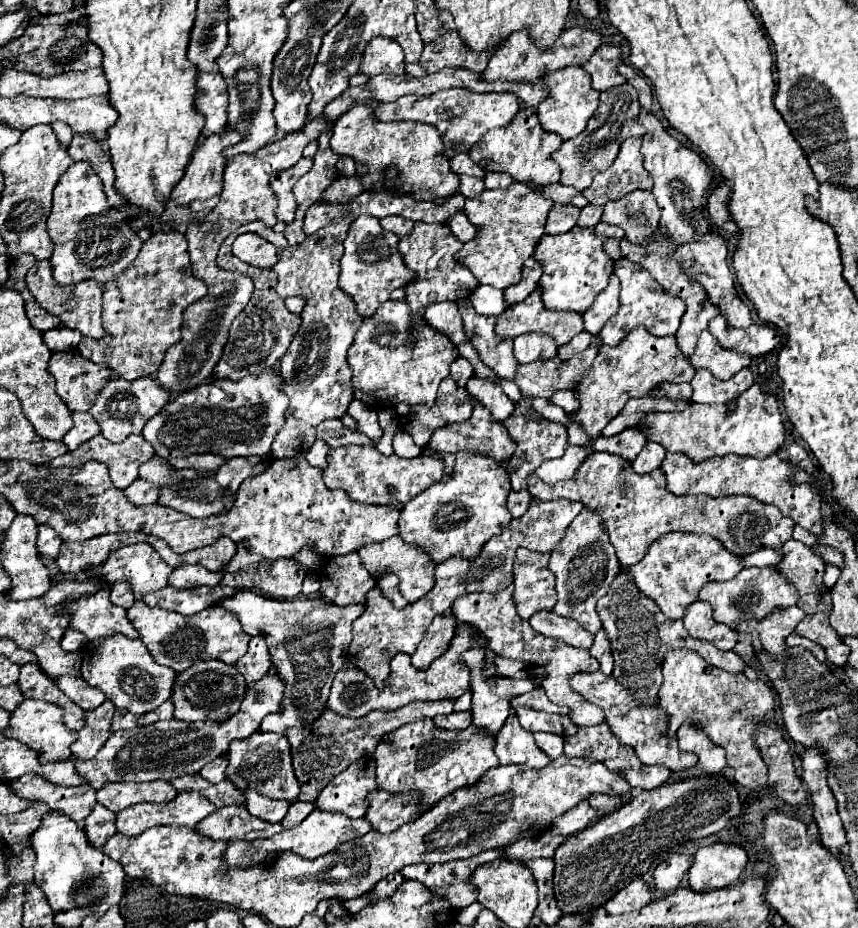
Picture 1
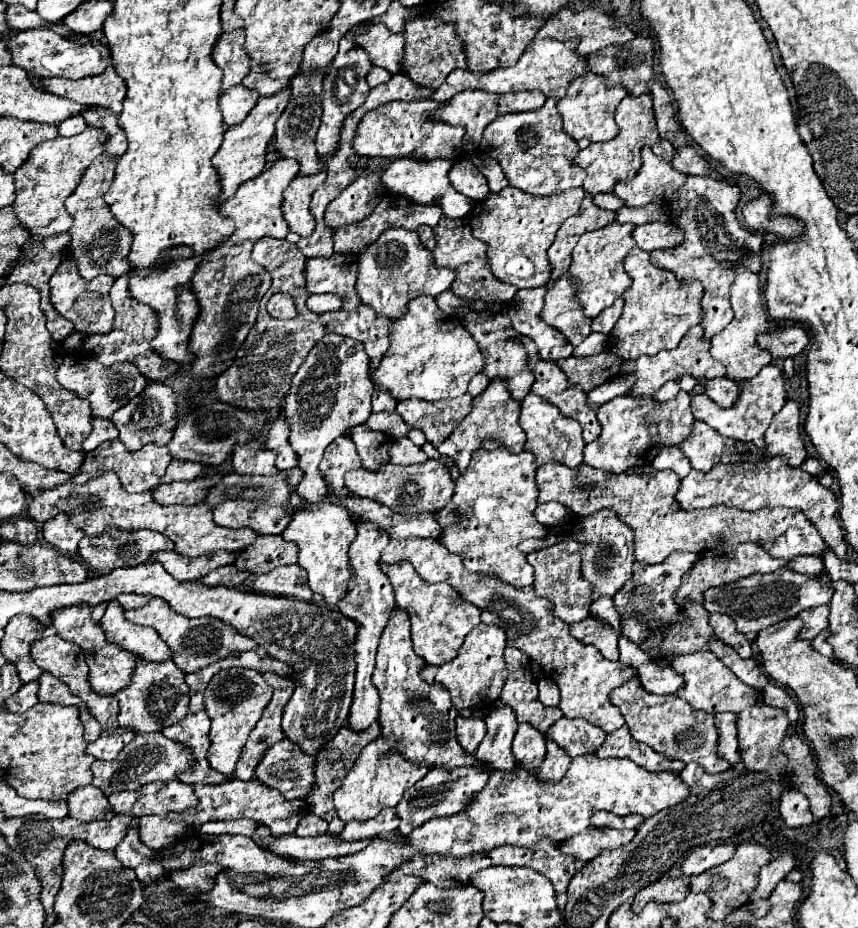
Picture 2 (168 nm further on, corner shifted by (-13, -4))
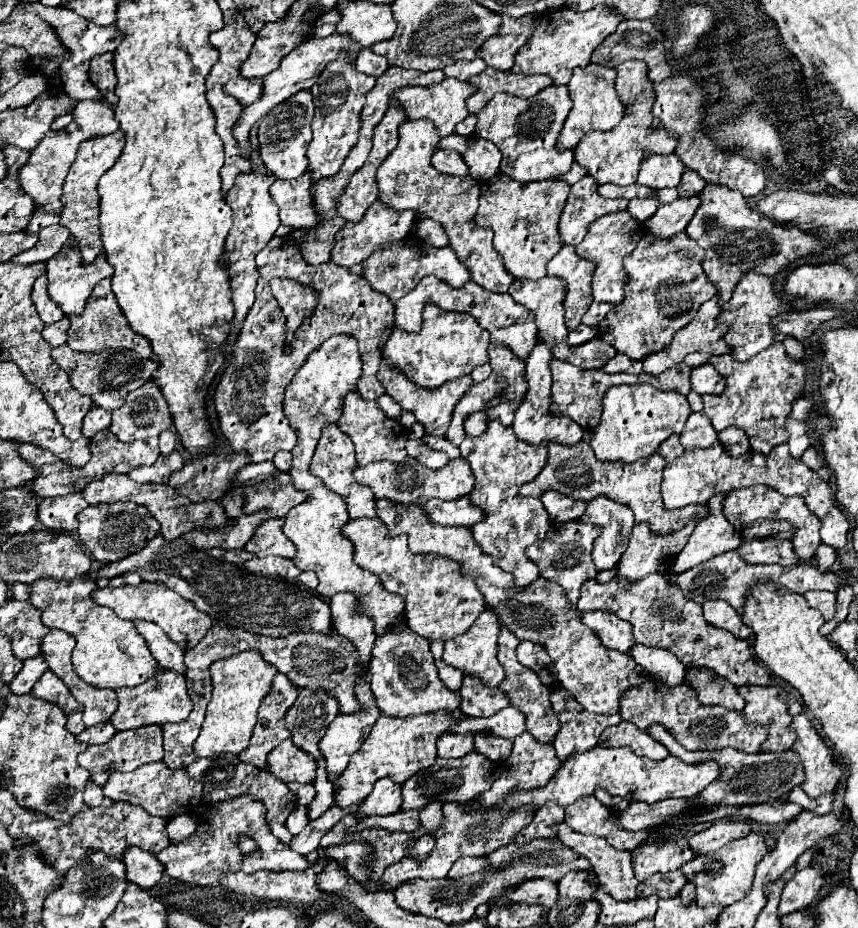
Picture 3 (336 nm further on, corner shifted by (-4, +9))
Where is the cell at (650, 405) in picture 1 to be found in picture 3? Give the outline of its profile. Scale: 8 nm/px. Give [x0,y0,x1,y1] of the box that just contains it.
[684,339,805,453]

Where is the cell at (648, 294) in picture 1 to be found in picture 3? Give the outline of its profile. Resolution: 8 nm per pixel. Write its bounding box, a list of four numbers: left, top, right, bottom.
[597,233,715,359]

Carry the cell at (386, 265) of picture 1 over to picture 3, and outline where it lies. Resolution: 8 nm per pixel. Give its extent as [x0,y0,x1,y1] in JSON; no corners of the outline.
[361,237,469,305]

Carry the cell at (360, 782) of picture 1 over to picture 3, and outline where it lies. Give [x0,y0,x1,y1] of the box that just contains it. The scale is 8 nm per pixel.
[333,707,525,809]

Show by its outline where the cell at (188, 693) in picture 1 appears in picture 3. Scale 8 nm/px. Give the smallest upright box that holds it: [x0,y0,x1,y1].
[195,651,277,757]

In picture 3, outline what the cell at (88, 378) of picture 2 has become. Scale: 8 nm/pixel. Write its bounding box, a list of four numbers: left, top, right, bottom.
[53,345,159,411]

